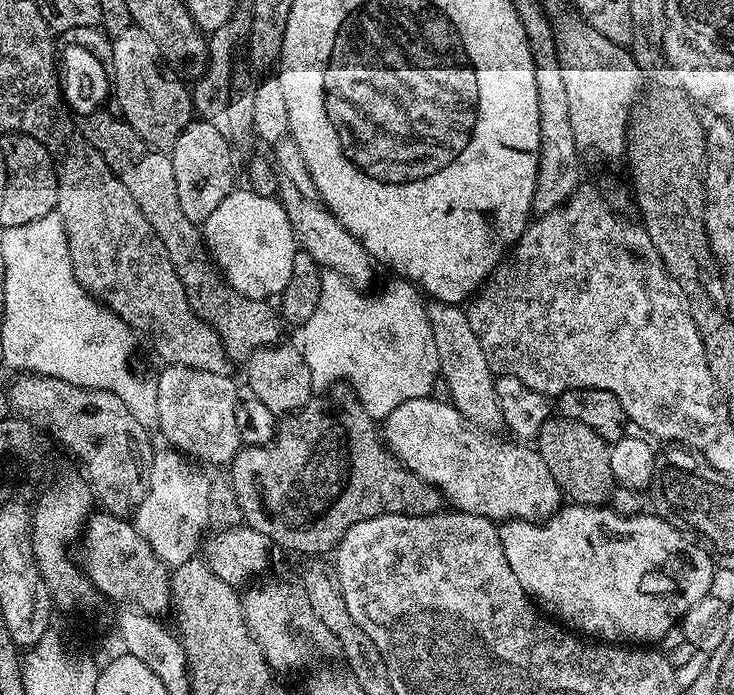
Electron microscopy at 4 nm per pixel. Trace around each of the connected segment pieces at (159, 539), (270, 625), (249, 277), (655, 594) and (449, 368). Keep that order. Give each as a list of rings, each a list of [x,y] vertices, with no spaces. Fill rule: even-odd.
[[[165,449],[152,457],[146,498],[134,513],[134,523],[160,560],[173,568],[193,559],[201,547],[210,520],[210,482],[189,457],[176,449]]]
[[[268,580],[257,588],[243,589],[240,601],[248,629],[256,635],[256,641],[266,654],[266,662],[273,673],[296,672],[299,668],[308,668],[319,660],[332,660],[341,655],[340,643],[330,630],[326,630],[326,622],[314,614],[314,606],[310,606],[310,598],[306,598],[303,583],[292,580]]]
[[[249,188],[233,189],[233,192],[224,198],[221,205],[210,214],[202,225],[202,231],[209,255],[225,276],[228,284],[234,286],[244,297],[250,297],[251,300],[268,300],[284,291],[290,280],[294,254],[298,250],[298,245],[284,205],[279,199],[254,194]]]
[[[569,503],[567,507],[561,507],[555,516],[550,516],[543,522],[506,520],[499,525],[499,529],[502,550],[506,550],[506,562],[510,562],[510,570],[514,570],[518,582],[522,582],[522,586],[533,601],[539,602],[545,609],[552,608],[553,613],[551,612],[551,615],[563,621],[569,629],[580,634],[600,632],[599,639],[604,642],[635,642],[640,646],[648,646],[659,641],[660,637],[666,634],[666,630],[677,627],[683,621],[686,610],[690,610],[690,606],[694,606],[694,602],[710,595],[714,560],[709,549],[697,543],[691,535],[685,534],[672,524],[668,524],[661,516],[655,514],[623,516],[613,510],[611,506],[593,506],[591,504]]]
[[[432,302],[428,304],[428,317],[434,330],[434,346],[438,346],[439,379],[448,387],[447,399],[469,424],[481,430],[499,429],[502,417],[496,393],[496,376],[470,326],[467,311],[458,304]]]

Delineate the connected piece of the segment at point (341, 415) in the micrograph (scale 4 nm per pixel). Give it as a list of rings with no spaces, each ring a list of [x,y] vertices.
[[[332,394],[313,395],[305,408],[285,415],[271,444],[263,448],[241,447],[230,465],[232,492],[244,515],[243,523],[288,552],[328,554],[352,524],[399,512],[405,516],[433,516],[446,504],[434,485],[418,478],[386,447],[377,421],[364,413],[355,395],[328,395]]]

